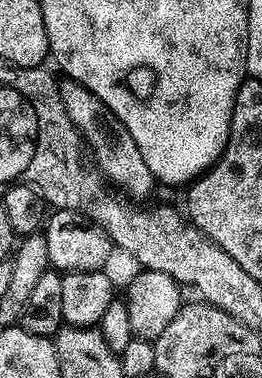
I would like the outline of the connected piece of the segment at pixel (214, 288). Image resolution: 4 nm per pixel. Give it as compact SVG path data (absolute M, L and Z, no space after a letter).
M17 66L17 82L21 90L29 96L27 100L33 104L35 102L35 112L39 112L39 120L43 122L47 134L41 134L41 146L35 154L35 162L31 162L31 183L39 191L39 197L48 207L55 210L76 210L81 212L86 218L93 221L110 236L112 243L119 246L131 258L136 258L138 264L144 270L156 270L165 272L172 280L182 284L184 287L195 286L198 296L204 303L210 303L226 313L231 310L231 257L229 252L225 252L210 238L205 238L203 232L198 230L182 213L179 214L171 206L155 206L152 210L134 210L126 201L118 202L113 195L107 194L108 187L104 179L100 177L94 169L86 170L83 167L83 156L81 150L81 139L75 126L69 120L65 112L65 104L59 95L59 82L57 78L47 71L43 66L33 68L21 68Z

